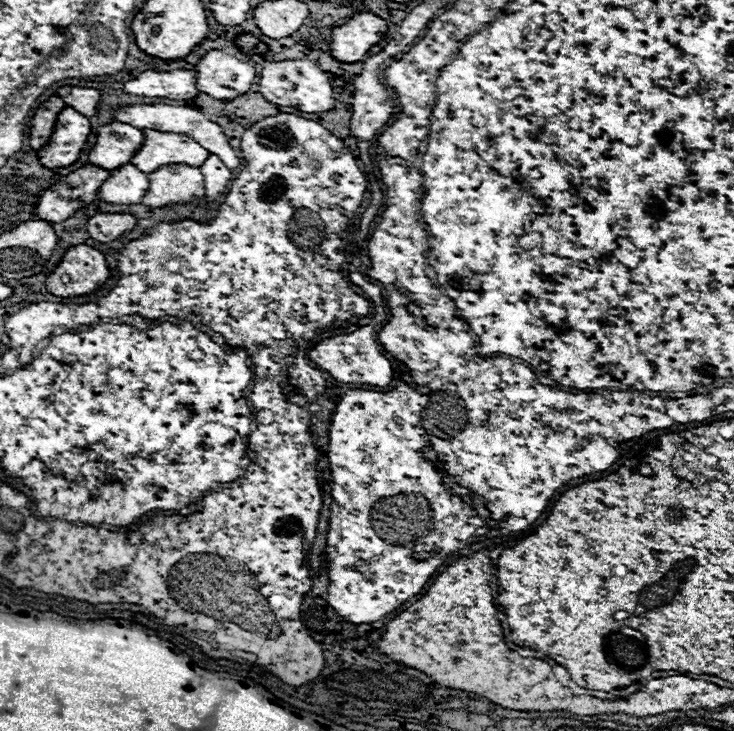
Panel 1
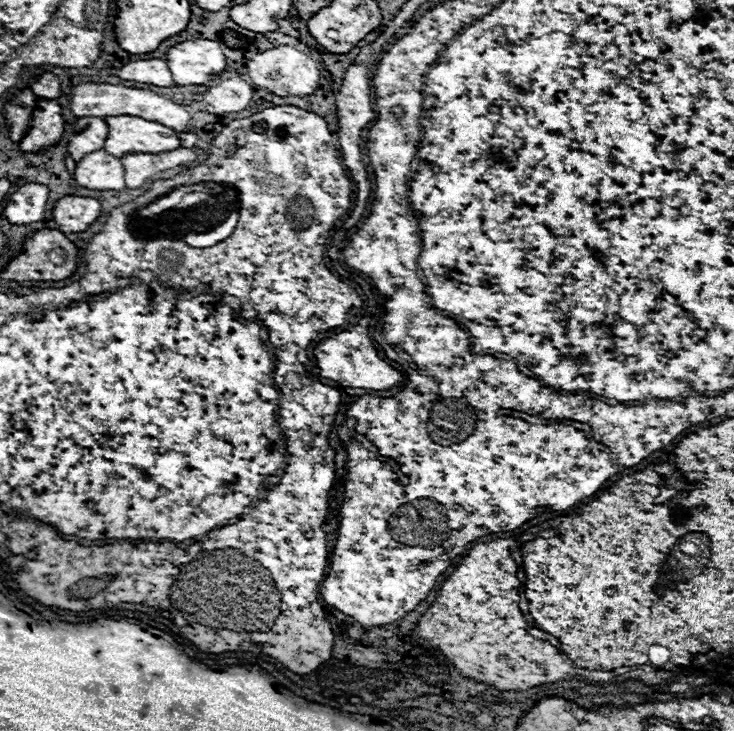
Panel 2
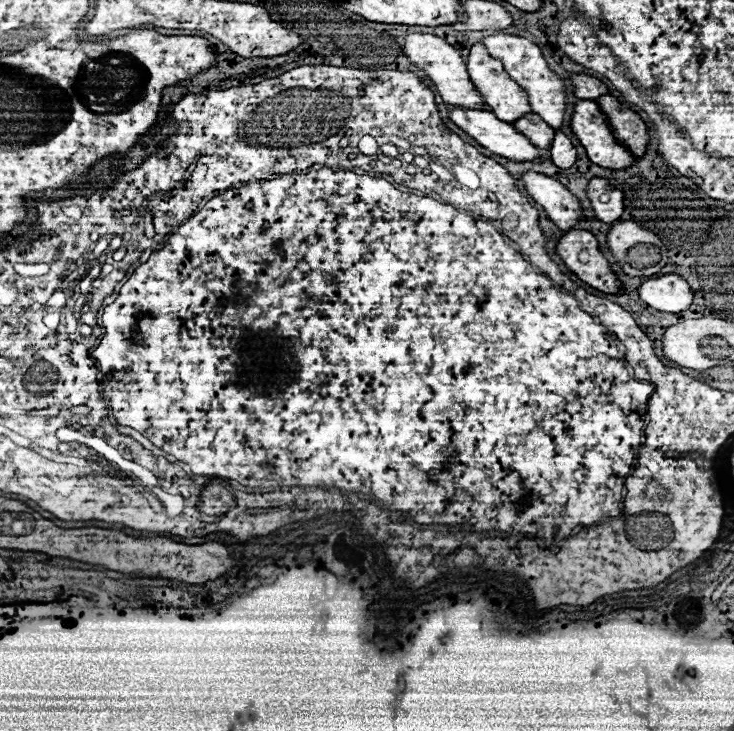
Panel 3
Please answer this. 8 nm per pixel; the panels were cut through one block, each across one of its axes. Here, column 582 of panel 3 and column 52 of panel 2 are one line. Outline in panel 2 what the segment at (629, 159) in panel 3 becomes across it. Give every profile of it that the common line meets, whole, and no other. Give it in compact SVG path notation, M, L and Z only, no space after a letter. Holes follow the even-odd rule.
M40 98L32 114L30 130L20 142L20 150L42 152L50 146L56 146L64 134L64 126L66 122L62 116L62 106L56 100Z

